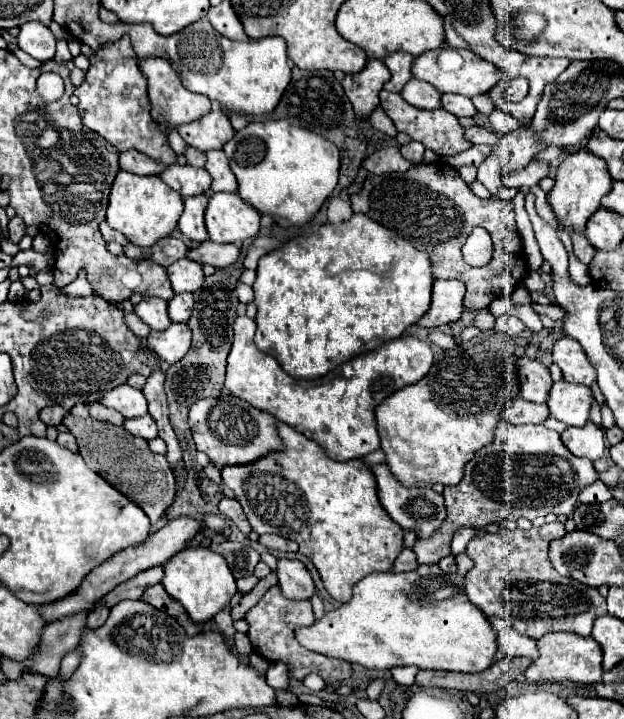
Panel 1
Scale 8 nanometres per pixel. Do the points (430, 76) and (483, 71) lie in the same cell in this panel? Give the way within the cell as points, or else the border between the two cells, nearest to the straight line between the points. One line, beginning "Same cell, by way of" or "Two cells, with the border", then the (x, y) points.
Same cell, by way of (439, 82), (463, 79)

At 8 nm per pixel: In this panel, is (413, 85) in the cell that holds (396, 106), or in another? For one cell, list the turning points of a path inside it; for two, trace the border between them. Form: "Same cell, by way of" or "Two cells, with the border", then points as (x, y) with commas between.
Two cells, with the border (401, 93), (401, 96), (409, 104), (415, 106), (415, 108), (433, 111), (438, 110), (442, 107)

